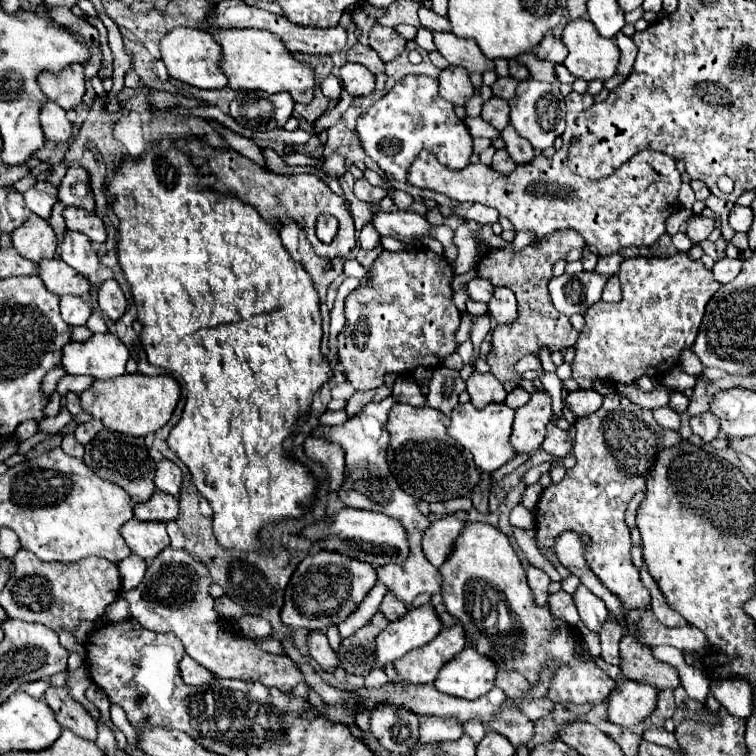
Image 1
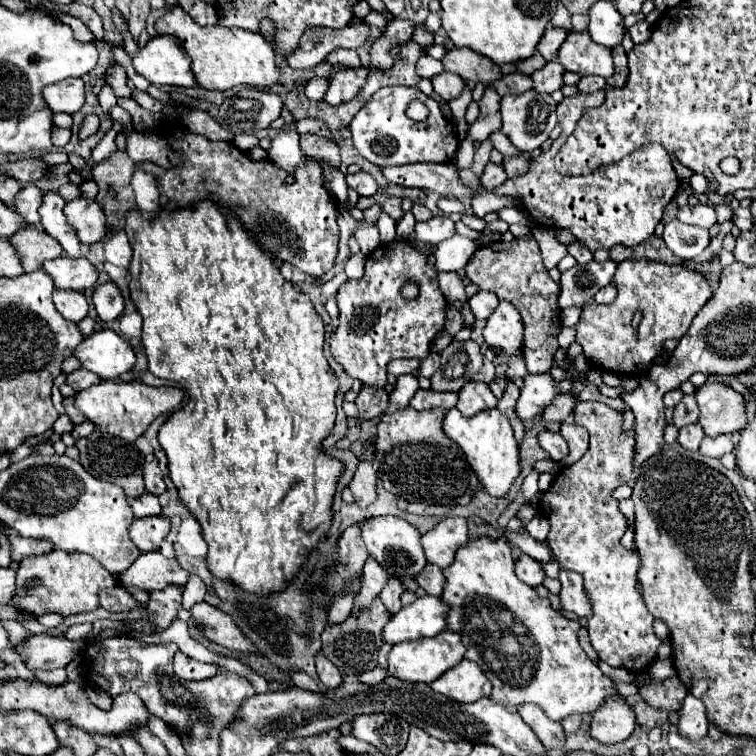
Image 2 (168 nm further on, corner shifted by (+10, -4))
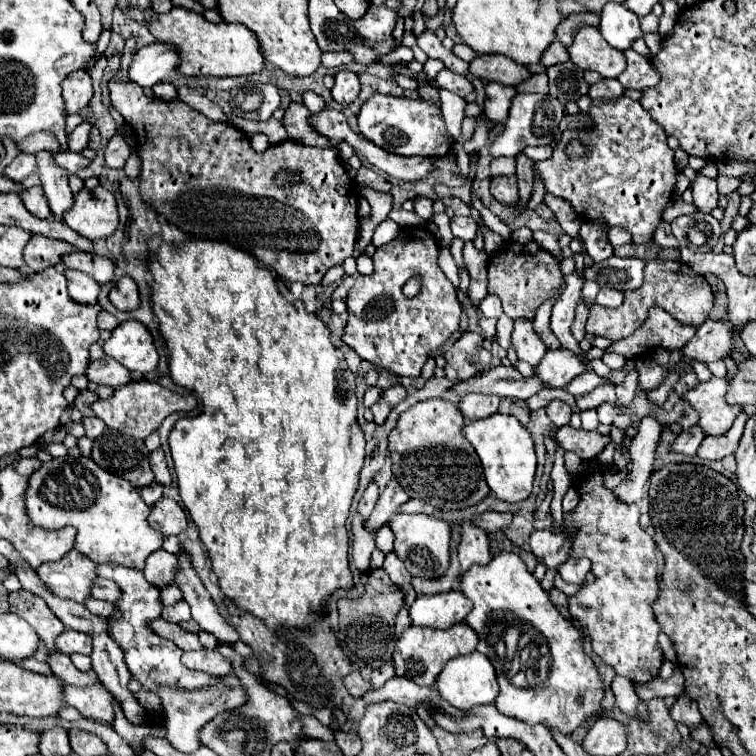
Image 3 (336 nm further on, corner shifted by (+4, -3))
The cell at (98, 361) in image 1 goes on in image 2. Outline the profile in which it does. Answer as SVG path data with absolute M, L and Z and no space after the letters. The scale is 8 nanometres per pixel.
M113 330L93 332L73 350L73 358L81 362L83 370L89 370L105 380L117 380L135 364L131 344Z

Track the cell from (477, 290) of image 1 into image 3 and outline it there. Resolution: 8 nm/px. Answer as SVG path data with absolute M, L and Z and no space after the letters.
M487 295L483 301L481 301L481 313L485 315L485 317L501 317L503 315L503 309L501 309L501 303L499 303L499 299L495 297L495 295Z

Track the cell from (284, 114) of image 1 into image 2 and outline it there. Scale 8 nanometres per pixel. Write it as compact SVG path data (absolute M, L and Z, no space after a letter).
M247 90L247 92L239 92L235 94L237 98L251 98L251 100L257 100L259 102L259 112L255 116L255 120L249 124L251 130L263 130L263 128L269 128L273 120L277 120L281 116L281 108L283 108L283 102L277 94L273 92L267 92L267 90Z

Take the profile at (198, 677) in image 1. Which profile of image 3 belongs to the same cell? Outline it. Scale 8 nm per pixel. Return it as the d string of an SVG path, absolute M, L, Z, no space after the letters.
M201 649L201 651L185 651L181 657L181 663L187 669L193 671L203 671L209 673L213 677L225 677L231 673L231 661L223 655L219 655L217 651L209 651L209 649Z

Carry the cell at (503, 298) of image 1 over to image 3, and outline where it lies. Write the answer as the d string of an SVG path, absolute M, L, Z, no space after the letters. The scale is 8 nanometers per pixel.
M527 321L527 323L515 323L511 343L517 349L517 357L521 361L527 361L531 367L537 367L539 361L543 359L545 351L547 351L545 343L533 331L533 323L531 321Z

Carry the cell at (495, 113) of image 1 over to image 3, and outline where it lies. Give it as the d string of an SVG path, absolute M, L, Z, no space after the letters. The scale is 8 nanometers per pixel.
M495 81L487 83L485 85L485 117L499 125L505 123L515 95L517 95L515 87L507 87L507 85L501 85Z

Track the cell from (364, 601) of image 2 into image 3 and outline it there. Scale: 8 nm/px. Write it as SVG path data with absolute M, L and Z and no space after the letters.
M385 523L385 525L375 533L375 545L377 545L379 549L383 549L385 553L389 553L389 551L393 549L393 541L395 541L393 531L389 531L389 529L391 529L389 523Z

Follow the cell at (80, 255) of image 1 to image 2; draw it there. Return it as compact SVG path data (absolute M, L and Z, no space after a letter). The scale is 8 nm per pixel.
M47 192L39 208L41 226L63 246L63 254L67 258L81 258L81 242L71 224L65 220L63 206L65 202L59 198L57 192Z

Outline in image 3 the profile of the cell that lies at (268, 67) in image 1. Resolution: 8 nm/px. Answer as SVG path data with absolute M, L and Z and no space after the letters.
M173 7L169 13L153 13L149 19L149 31L159 43L169 43L179 53L181 61L177 71L183 75L215 75L215 77L237 77L261 71L265 65L263 55L255 47L255 35L243 25L231 23L209 23L203 15L185 7Z

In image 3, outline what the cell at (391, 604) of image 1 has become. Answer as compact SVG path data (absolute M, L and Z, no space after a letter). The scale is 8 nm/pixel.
M391 551L391 553L385 557L385 565L383 565L383 569L387 571L387 575L391 577L393 583L399 583L399 587L403 587L405 603L411 605L411 603L415 601L417 595L415 595L415 591L413 591L413 587L411 587L411 575L409 575L409 571L405 569L403 561L395 555L395 551Z

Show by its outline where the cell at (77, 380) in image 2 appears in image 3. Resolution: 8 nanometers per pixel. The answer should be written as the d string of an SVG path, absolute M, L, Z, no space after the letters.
M113 357L91 361L85 375L89 381L93 381L97 385L111 385L115 389L131 381L131 371L127 367L123 367L119 361L115 361Z

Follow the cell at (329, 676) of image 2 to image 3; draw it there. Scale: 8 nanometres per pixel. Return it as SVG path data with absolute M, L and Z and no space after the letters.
M353 671L351 675L347 675L345 687L349 689L349 693L351 693L353 697L363 697L363 695L371 689L371 685L365 681L365 677L361 675L361 671Z

